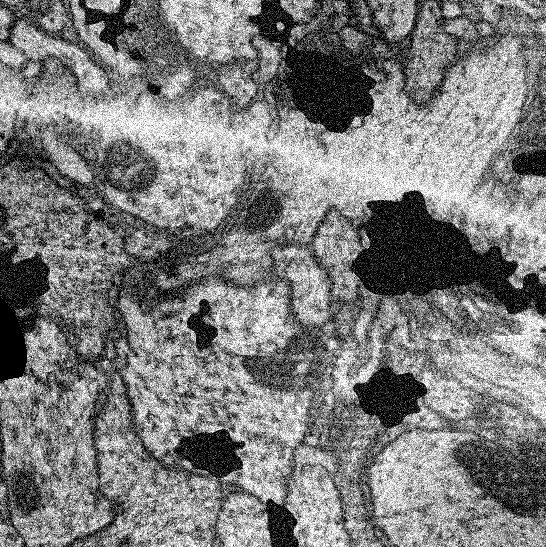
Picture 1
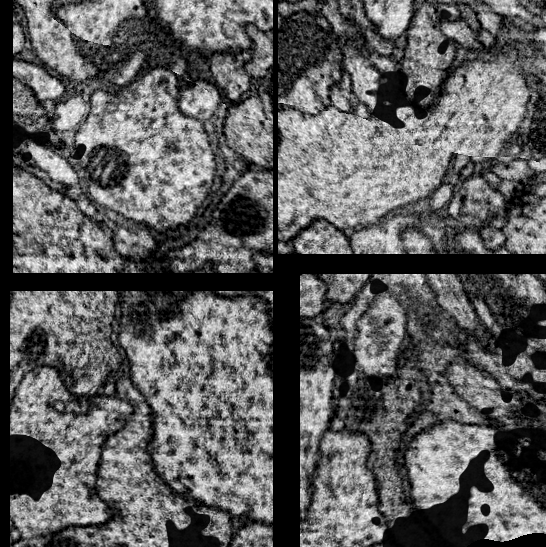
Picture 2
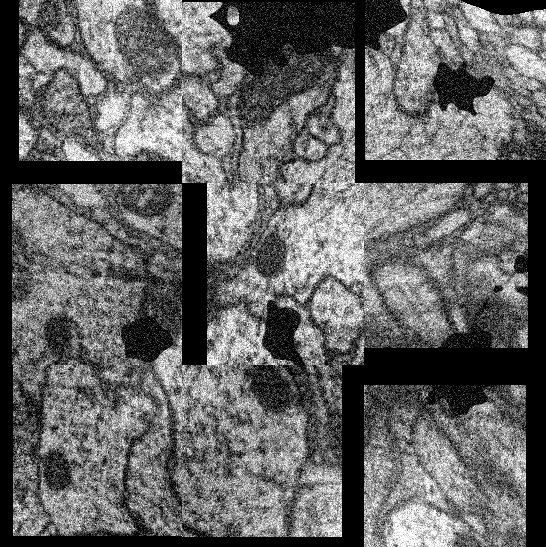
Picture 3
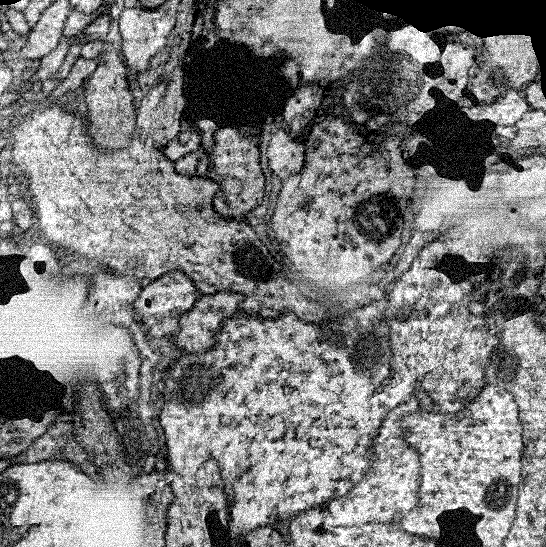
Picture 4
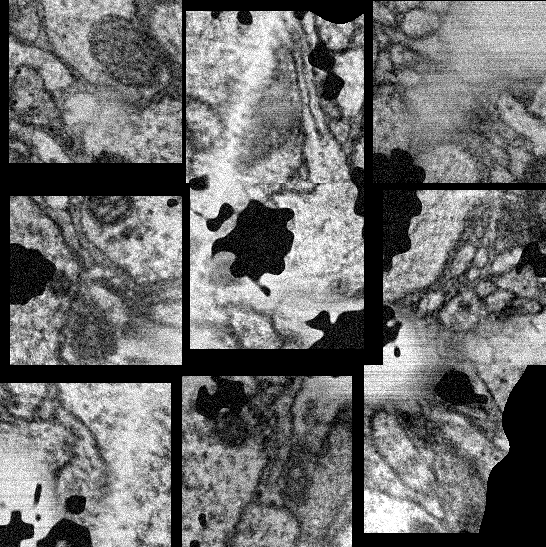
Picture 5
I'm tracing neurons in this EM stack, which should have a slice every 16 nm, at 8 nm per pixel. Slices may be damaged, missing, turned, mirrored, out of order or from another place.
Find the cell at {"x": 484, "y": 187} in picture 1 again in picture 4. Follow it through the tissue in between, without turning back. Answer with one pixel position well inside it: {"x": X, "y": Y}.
{"x": 23, "y": 217}

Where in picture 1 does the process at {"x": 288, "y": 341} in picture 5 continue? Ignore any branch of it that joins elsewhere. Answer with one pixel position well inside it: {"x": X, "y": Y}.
{"x": 338, "y": 245}

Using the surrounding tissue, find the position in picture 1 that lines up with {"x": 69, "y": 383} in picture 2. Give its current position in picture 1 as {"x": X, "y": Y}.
{"x": 73, "y": 340}

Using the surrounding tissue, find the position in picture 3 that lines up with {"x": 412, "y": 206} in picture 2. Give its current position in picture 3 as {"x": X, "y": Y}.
{"x": 397, "y": 238}

